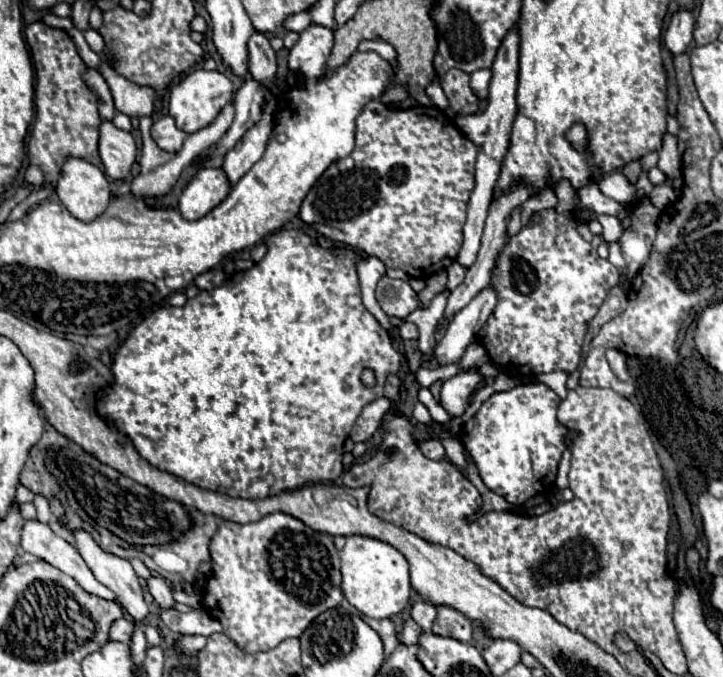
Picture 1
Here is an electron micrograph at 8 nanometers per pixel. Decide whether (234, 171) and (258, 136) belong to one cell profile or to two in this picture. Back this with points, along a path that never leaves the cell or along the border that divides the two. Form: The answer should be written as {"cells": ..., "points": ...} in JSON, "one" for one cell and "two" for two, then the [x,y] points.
{"cells":"one","points":[[231,164],[255,149]]}

